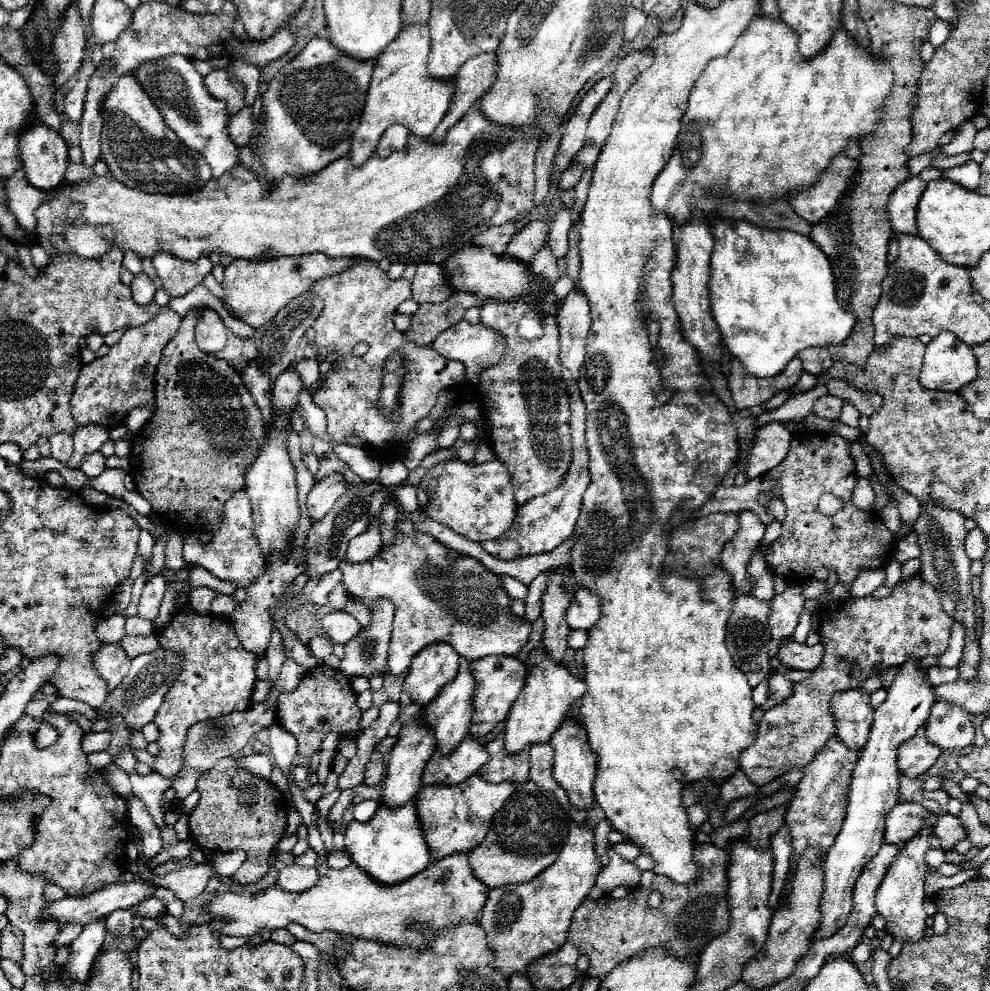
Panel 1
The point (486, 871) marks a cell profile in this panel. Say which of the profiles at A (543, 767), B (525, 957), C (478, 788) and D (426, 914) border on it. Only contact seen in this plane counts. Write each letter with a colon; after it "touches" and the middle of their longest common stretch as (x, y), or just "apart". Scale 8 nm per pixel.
A: touches (542, 788)
B: touches (543, 869)
C: touches (494, 820)
D: touches (475, 873)

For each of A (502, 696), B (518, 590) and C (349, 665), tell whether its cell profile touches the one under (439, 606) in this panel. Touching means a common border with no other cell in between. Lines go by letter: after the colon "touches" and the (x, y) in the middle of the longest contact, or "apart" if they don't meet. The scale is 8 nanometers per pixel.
A: touches (494, 654)
B: touches (504, 587)
C: touches (391, 625)

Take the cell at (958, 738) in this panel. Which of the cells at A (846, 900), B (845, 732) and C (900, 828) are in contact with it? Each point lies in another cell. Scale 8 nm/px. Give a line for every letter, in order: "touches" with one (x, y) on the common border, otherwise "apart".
A: touches (929, 714)
B: apart
C: apart

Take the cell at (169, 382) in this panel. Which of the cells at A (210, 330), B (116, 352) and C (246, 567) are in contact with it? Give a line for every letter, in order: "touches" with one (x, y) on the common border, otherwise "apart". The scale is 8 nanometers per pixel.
A: touches (194, 338)
B: touches (160, 360)
C: touches (224, 507)

